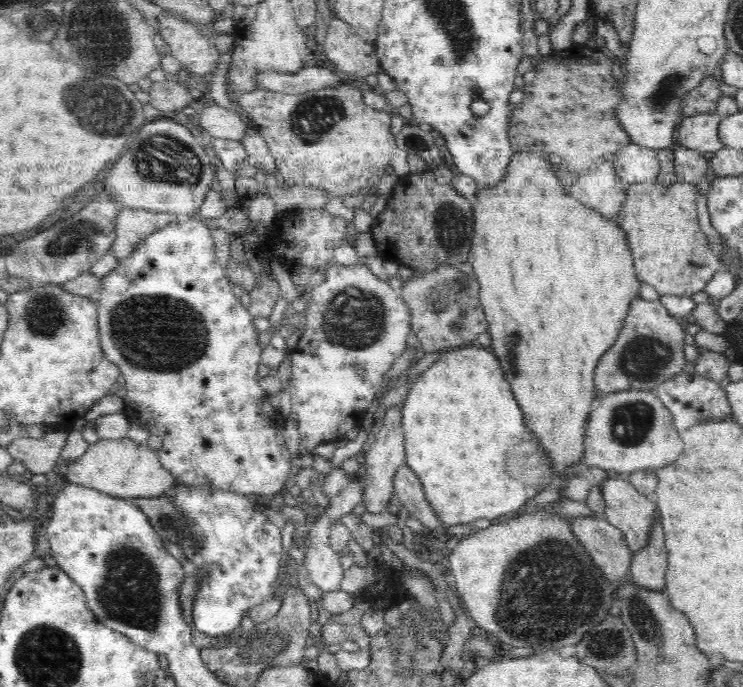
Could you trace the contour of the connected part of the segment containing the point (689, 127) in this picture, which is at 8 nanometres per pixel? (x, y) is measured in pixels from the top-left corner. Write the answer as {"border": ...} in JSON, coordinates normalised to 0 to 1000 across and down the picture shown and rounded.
{"border":[[[942,164],[919,170],[910,194],[908,210],[943,223],[972,218],[974,210],[966,198],[968,180],[973,170],[966,164]]]}

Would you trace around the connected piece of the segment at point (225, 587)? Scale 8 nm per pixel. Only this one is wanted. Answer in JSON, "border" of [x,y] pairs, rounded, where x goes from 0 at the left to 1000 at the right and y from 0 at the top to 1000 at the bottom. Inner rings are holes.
{"border":[[[236,702],[234,709],[222,718],[222,722],[231,726],[231,732],[248,747],[248,755],[250,755],[250,763],[253,774],[248,774],[240,789],[240,795],[245,799],[246,805],[250,808],[254,818],[261,822],[261,833],[266,834],[269,840],[269,859],[264,862],[264,873],[261,873],[260,882],[260,914],[279,923],[284,927],[292,927],[307,921],[310,918],[315,920],[318,916],[323,916],[323,904],[334,888],[347,879],[355,876],[355,873],[369,870],[369,860],[371,859],[377,844],[384,840],[382,824],[380,817],[380,789],[386,783],[388,773],[380,773],[374,766],[370,766],[365,758],[362,758],[358,748],[354,748],[347,738],[342,737],[336,731],[335,722],[328,722],[327,719],[318,719],[311,713],[293,713],[287,710],[287,707],[244,707],[241,702]]]}

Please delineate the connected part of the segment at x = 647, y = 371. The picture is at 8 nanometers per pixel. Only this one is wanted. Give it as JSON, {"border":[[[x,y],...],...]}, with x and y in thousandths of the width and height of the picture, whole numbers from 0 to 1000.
{"border":[[[863,432],[851,437],[838,472],[832,495],[813,512],[813,521],[808,521],[799,539],[802,587],[816,574],[836,568],[883,568],[883,562],[908,549],[925,530],[921,523],[922,483],[887,437],[872,438]]]}

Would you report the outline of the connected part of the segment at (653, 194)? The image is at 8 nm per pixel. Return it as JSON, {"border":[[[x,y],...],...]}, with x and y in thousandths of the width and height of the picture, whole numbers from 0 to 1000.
{"border":[[[878,265],[847,269],[843,291],[828,316],[828,323],[841,338],[845,360],[853,376],[859,408],[880,418],[888,431],[931,431],[948,422],[964,396],[972,393],[970,381],[953,357],[950,342],[942,333],[937,310],[937,271],[911,265],[900,272]]]}

